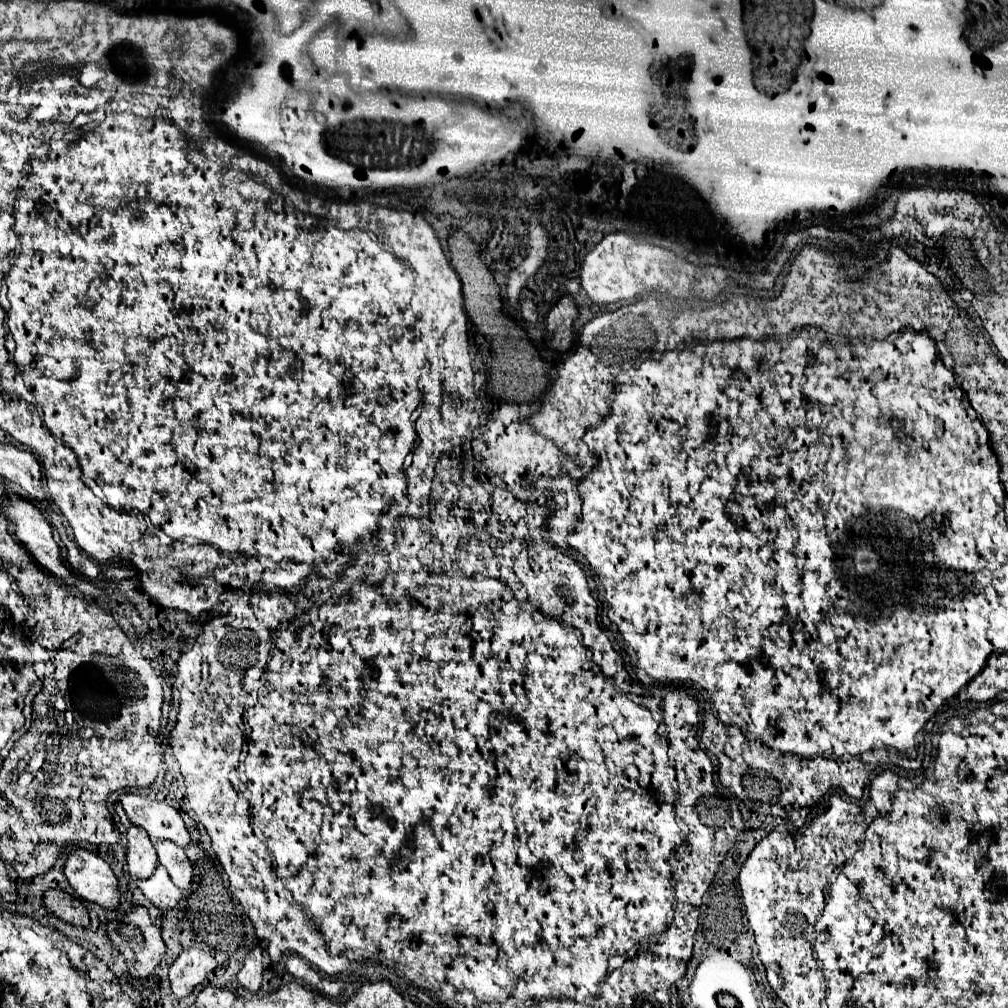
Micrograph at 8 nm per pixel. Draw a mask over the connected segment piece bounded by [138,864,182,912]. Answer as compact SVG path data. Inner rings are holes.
M160 864L157 865L154 874L148 880L138 882L138 888L162 912L176 908L178 902L180 902L180 898L182 898L182 892L172 884L172 880L164 872L164 868L160 868Z

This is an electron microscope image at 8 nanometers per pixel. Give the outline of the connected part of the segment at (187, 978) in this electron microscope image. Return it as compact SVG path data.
M200 948L184 950L170 966L170 986L176 998L186 998L192 994L192 990L202 984L216 966L218 964L210 952Z

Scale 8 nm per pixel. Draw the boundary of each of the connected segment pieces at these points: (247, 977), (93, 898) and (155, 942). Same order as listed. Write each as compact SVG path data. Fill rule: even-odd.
M256 946L256 948L248 954L248 958L246 958L246 962L244 962L244 966L242 966L240 974L238 974L240 984L242 984L246 990L250 990L250 992L258 992L258 988L260 988L262 972L264 972L264 962L262 962L262 958L264 958L264 956L262 956L262 948Z
M74 848L66 860L64 874L76 894L106 910L120 906L120 884L112 868L96 854L84 848Z
M134 906L130 912L110 920L106 924L106 932L110 936L110 940L114 942L114 946L124 954L126 958L126 966L130 976L134 978L148 978L154 974L154 968L164 960L166 954L166 944L162 940L160 928L154 926L154 922L148 916L148 910L142 906Z

